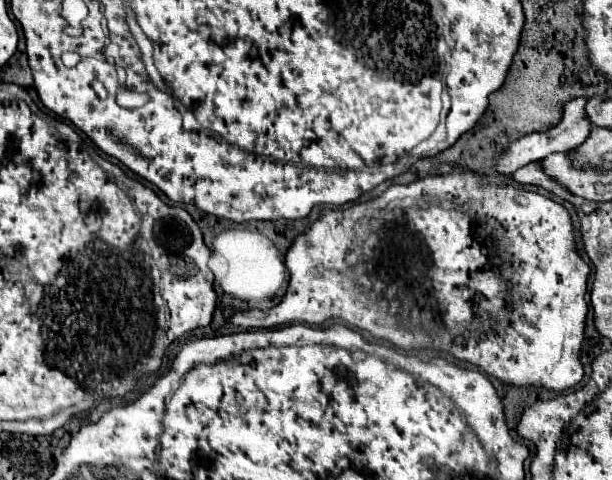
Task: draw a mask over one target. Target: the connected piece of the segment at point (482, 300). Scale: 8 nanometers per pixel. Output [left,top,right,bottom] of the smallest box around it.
[229,169,589,390]

